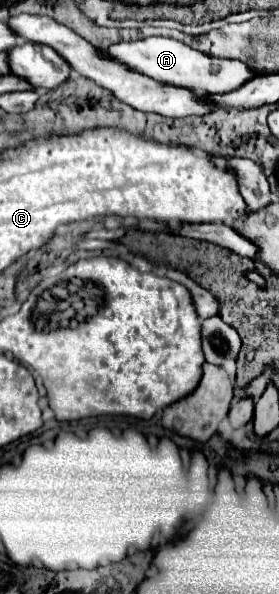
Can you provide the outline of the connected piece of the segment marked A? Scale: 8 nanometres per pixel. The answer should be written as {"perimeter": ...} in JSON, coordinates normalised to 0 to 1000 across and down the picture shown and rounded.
{"perimeter":[[[509,64],[473,71],[423,71],[394,77],[387,84],[366,84],[373,91],[394,91],[401,98],[430,101],[459,114],[509,121],[516,128],[538,128],[559,138],[595,138],[616,145],[667,145],[674,152],[710,152],[738,158],[796,158],[853,152],[853,145],[882,141],[896,131],[932,128],[918,118],[896,118],[882,104],[853,104],[832,98],[767,98],[738,88],[695,84],[688,77],[616,67],[616,64]]]}

